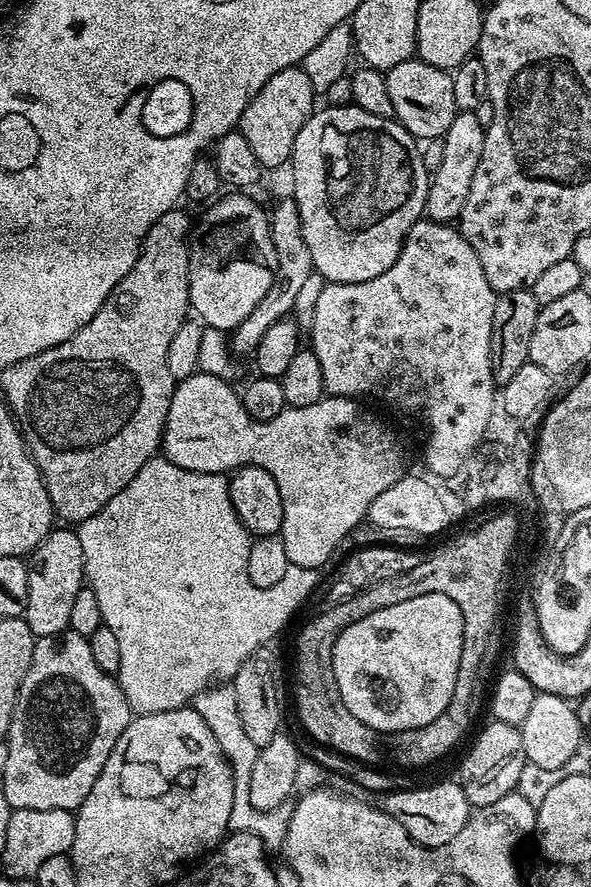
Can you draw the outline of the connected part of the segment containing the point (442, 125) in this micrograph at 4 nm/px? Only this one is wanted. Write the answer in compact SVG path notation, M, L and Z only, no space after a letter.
M413 58L406 62L398 62L398 66L387 69L384 77L386 90L390 90L390 102L394 102L394 117L417 141L424 140L439 141L450 130L450 122L454 122L458 111L454 102L454 82L451 75L445 69L438 66L428 65L426 61Z

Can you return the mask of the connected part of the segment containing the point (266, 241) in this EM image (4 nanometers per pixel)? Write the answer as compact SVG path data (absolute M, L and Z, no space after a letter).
M236 190L227 196L221 195L218 204L224 208L240 208L233 220L225 224L216 224L200 240L200 245L193 247L188 262L190 278L191 311L207 327L216 328L225 334L231 333L250 313L266 298L272 278L276 271L274 242L270 234L269 213L264 212L251 200L251 195Z

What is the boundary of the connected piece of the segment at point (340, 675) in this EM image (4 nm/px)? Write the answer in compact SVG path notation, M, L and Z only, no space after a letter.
M429 592L422 594L421 597L411 598L408 602L399 602L398 605L376 610L359 619L358 622L346 626L346 630L342 630L342 634L338 634L338 642L334 642L332 661L334 662L334 682L338 682L338 694L342 694L342 702L346 702L346 710L350 710L350 714L354 714L354 718L358 718L358 722L370 726L377 734L384 734L384 732L391 734L402 730L424 728L430 722L434 722L434 718L438 718L438 714L442 714L442 710L446 710L446 706L450 706L450 698L454 694L455 678L458 675L458 662L462 658L462 644L462 612L458 608L458 602L448 598L445 593Z

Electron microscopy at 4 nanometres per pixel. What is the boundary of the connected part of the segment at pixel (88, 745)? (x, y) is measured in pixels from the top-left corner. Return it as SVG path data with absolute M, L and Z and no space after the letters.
M65 630L57 636L39 637L34 646L30 670L26 670L26 678L16 699L16 709L6 737L9 757L2 777L6 802L10 802L14 810L72 812L79 808L86 794L90 794L94 782L98 782L98 774L102 774L106 758L110 758L118 738L122 738L132 719L134 713L126 702L119 679L113 673L104 672L102 666L94 662L87 636Z

